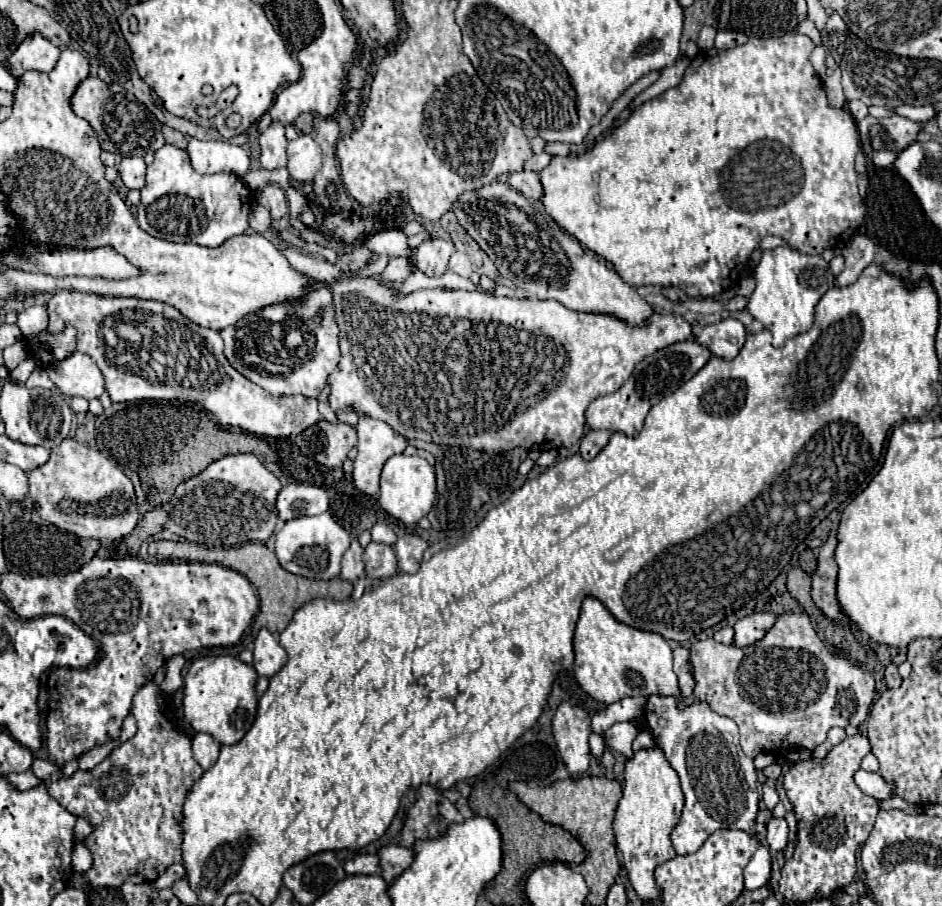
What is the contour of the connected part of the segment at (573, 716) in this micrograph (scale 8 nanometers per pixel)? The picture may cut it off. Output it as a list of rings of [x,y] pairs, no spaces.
[[[569,700],[557,706],[557,712],[553,716],[553,738],[571,774],[583,774],[589,768],[591,732],[591,718],[581,706]]]

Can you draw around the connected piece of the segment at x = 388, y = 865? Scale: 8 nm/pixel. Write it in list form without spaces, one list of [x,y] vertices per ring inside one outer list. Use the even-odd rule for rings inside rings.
[[[385,846],[381,850],[381,866],[383,866],[383,878],[387,882],[393,882],[407,866],[411,866],[415,854],[411,854],[409,848],[403,846]]]

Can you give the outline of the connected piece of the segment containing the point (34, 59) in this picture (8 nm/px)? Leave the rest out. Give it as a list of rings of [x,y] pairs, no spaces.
[[[39,32],[29,34],[17,50],[7,60],[7,70],[13,78],[23,76],[27,70],[37,72],[51,72],[61,50],[53,46],[47,38],[43,38]]]

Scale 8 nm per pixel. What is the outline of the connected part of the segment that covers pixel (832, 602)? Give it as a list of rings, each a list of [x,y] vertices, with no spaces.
[[[829,536],[829,540],[819,550],[817,566],[811,574],[811,578],[813,578],[811,600],[825,616],[837,618],[837,620],[849,624],[849,620],[843,616],[843,612],[839,608],[839,602],[835,600],[835,582],[837,582],[837,564],[833,560],[835,544],[837,544],[837,538]]]

